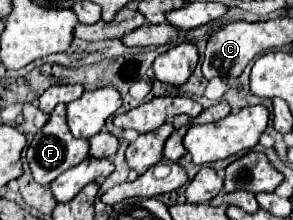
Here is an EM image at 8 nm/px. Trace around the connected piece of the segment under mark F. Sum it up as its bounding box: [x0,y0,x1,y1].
[26,104,88,186]

